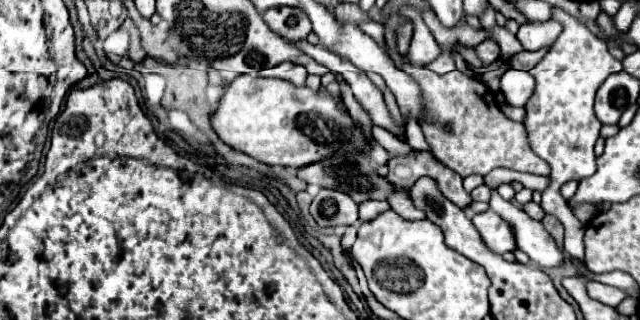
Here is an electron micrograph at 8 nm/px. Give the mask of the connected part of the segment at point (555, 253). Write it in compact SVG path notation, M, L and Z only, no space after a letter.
M491 188L489 204L493 212L511 222L519 250L523 250L535 264L539 264L541 268L555 268L565 262L561 248L557 246L555 238L543 228L541 222L529 218L523 210L503 200L495 188Z

